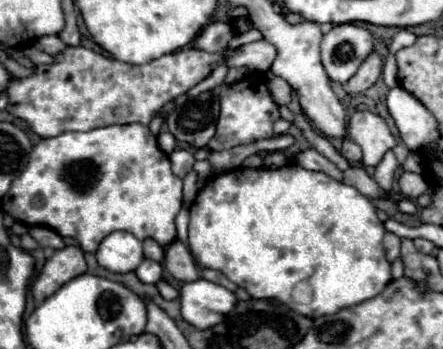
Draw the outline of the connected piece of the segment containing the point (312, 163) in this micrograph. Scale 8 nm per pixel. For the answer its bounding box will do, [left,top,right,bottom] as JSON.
[294,148,342,180]

